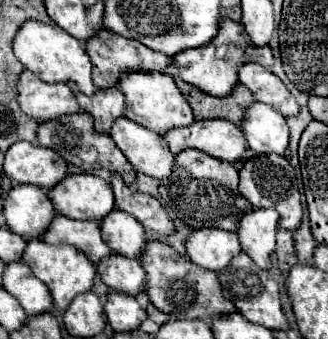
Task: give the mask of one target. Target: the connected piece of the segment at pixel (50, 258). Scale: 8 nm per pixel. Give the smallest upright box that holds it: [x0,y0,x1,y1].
[22,239,96,311]

